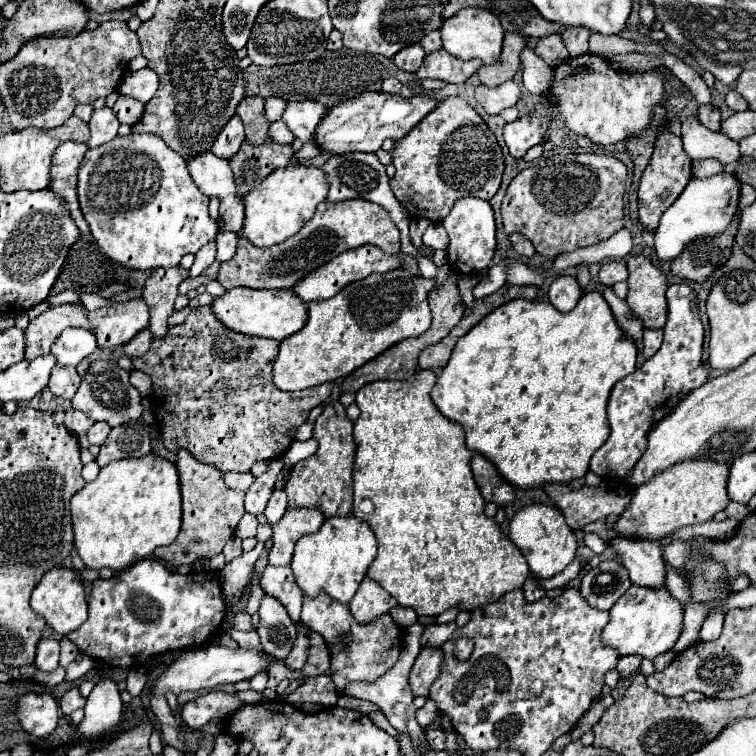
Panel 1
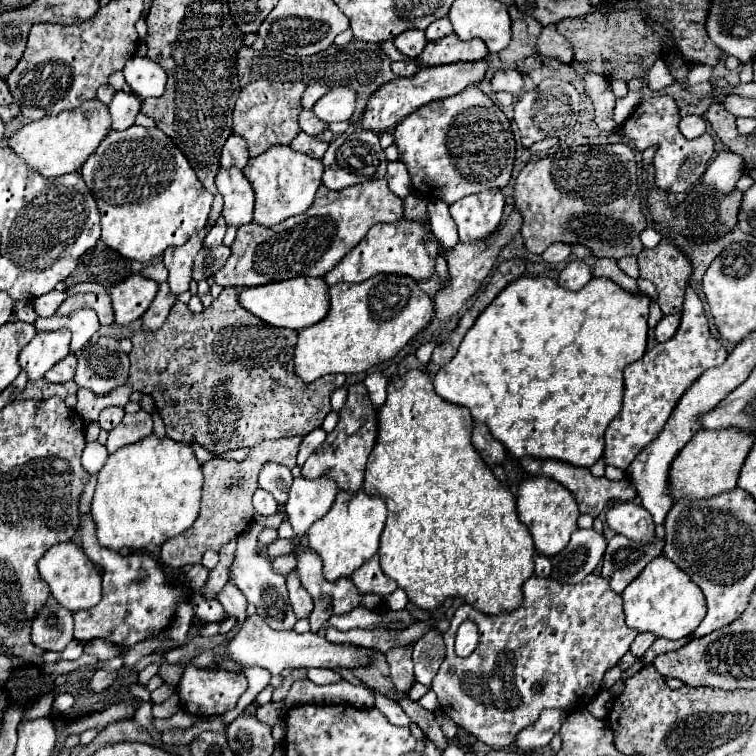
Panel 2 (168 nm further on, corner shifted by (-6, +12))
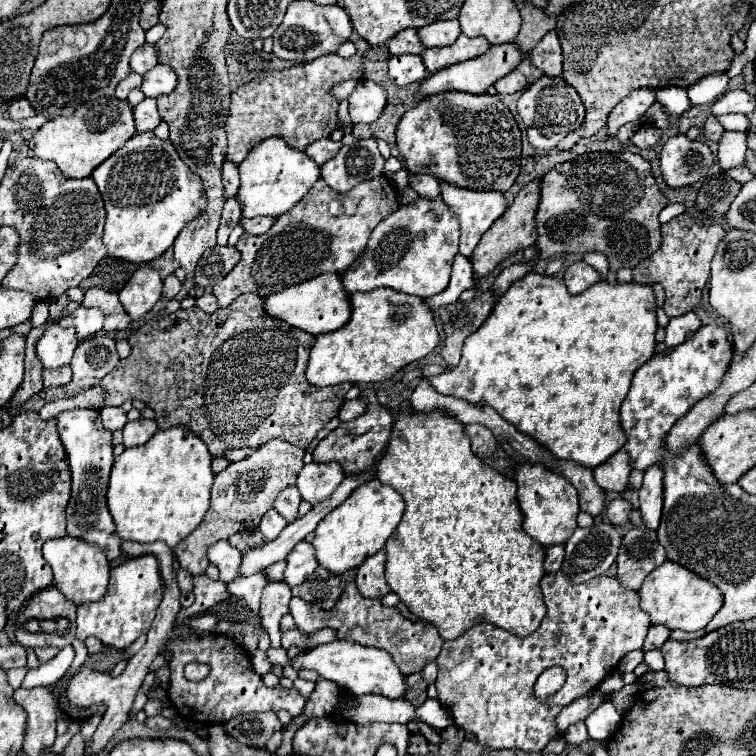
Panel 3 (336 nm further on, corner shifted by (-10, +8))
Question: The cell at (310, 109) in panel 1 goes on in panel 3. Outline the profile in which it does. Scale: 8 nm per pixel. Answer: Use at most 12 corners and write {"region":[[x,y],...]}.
{"region":[[363,80],[349,96],[353,124],[371,124],[387,90]]}

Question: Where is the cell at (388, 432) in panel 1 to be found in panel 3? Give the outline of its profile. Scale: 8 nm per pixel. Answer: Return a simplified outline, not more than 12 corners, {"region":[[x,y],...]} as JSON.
{"region":[[403,406],[385,578],[455,640],[545,618],[545,548],[463,424]]}

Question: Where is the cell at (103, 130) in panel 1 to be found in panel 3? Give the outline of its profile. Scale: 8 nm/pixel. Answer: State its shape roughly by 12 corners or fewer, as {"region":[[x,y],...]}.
{"region":[[157,100],[135,106],[137,132],[153,132],[161,122]]}

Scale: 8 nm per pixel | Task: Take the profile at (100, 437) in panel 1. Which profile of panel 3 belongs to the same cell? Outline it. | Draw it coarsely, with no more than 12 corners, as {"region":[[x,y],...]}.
{"region":[[123,408],[101,410],[103,426],[111,432],[127,424]]}

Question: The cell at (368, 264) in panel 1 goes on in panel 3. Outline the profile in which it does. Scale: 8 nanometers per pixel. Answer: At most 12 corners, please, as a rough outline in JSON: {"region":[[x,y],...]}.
{"region":[[437,198],[399,206],[343,274],[347,292],[443,292],[459,220]]}

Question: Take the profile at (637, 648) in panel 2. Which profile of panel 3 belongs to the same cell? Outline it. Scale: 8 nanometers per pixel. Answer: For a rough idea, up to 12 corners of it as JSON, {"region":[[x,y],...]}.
{"region":[[651,626],[643,650],[655,650],[665,644],[671,630],[667,626]]}

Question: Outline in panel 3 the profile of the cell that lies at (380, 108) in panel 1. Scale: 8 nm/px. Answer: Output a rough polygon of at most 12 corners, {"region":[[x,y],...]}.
{"region":[[515,42],[443,68],[421,82],[421,96],[447,90],[483,94],[525,54]]}

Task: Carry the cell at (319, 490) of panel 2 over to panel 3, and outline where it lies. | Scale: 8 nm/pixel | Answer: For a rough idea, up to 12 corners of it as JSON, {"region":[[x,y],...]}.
{"region":[[339,462],[305,464],[297,478],[301,498],[331,496],[345,472]]}

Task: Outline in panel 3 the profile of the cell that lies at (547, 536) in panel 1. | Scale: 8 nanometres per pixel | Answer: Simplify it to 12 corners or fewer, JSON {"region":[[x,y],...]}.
{"region":[[541,462],[513,480],[529,532],[545,548],[577,528],[575,486]]}

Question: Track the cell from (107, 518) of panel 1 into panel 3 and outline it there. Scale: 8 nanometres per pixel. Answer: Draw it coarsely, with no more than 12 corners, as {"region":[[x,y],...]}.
{"region":[[179,426],[113,464],[121,540],[175,548],[209,508],[207,444]]}

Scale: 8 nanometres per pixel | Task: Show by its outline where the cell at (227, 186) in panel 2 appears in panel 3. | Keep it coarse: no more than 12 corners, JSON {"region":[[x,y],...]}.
{"region":[[277,218],[241,220],[249,234],[265,234]]}

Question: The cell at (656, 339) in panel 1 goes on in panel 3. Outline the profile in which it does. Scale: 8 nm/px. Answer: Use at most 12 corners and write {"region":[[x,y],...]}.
{"region":[[695,312],[671,318],[665,344],[683,344],[701,328]]}

